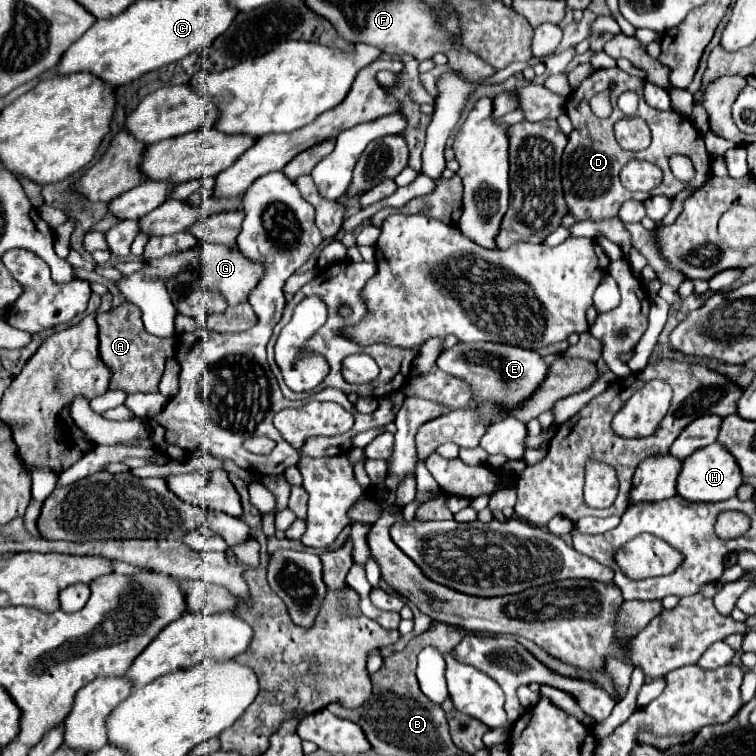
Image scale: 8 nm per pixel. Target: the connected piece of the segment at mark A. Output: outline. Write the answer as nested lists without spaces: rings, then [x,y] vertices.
[[[115,307],[97,315],[99,325],[99,357],[111,371],[109,389],[121,389],[125,393],[155,393],[157,383],[165,371],[167,357],[175,355],[175,337],[155,337],[145,331],[139,309]]]

